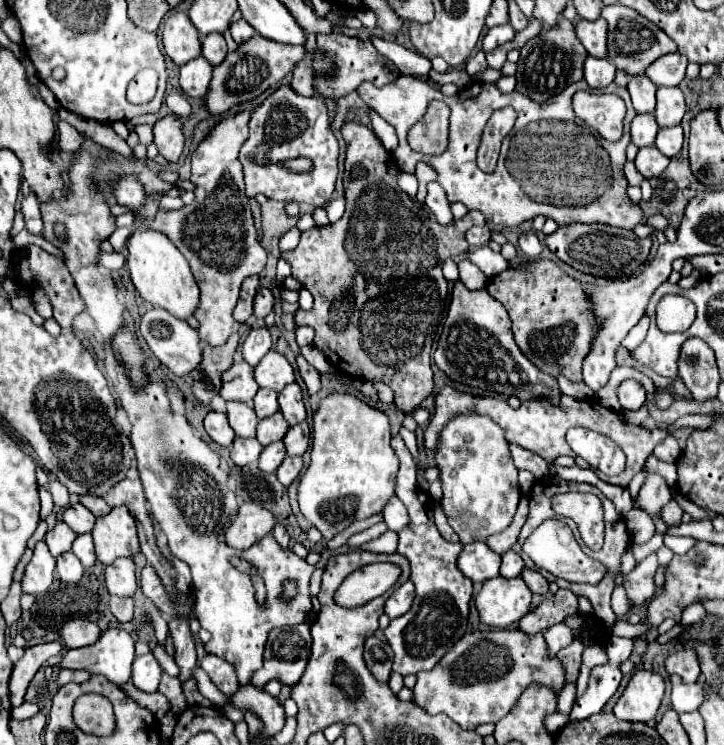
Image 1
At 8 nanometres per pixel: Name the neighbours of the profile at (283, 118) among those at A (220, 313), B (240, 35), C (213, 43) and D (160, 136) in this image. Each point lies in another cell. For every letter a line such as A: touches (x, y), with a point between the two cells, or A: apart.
A: touches (240, 161)
B: apart
C: apart
D: apart

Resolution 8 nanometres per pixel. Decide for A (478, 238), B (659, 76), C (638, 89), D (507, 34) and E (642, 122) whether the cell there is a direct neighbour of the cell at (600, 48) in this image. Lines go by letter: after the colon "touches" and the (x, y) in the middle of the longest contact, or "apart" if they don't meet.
A: apart
B: apart
C: apart
D: apart
E: apart

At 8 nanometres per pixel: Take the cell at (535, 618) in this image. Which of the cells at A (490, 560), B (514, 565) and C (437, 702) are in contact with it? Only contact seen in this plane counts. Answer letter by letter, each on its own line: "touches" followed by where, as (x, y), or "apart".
A: apart
B: apart
C: touches (528, 634)

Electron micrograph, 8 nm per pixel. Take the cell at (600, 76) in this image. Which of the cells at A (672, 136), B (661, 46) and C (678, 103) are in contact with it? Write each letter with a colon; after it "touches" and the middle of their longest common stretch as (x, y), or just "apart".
A: apart
B: touches (612, 63)
C: apart

